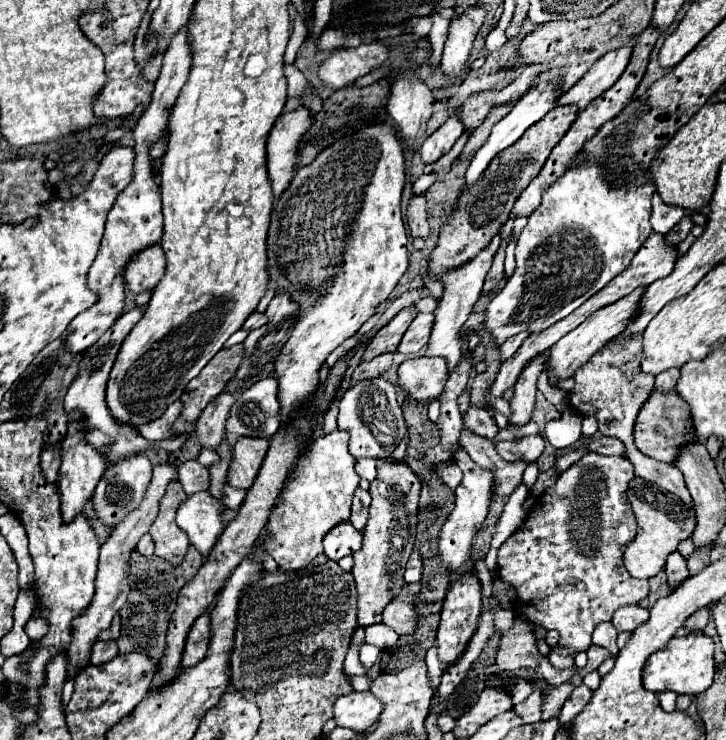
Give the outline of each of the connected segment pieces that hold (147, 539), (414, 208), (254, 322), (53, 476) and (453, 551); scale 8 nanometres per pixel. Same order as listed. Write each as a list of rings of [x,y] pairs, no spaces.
[[[142,535],[138,545],[136,545],[136,551],[146,555],[146,557],[152,557],[154,555],[154,541],[152,541],[152,537],[150,535]]]
[[[412,197],[408,211],[408,227],[410,227],[410,235],[412,237],[420,237],[420,239],[428,239],[430,237],[430,227],[426,221],[426,199],[424,197]]]
[[[254,311],[248,319],[246,319],[246,323],[244,323],[244,327],[242,329],[246,329],[246,331],[254,331],[254,329],[258,329],[258,327],[262,327],[262,325],[266,325],[266,315],[264,313],[258,313],[258,311]]]
[[[50,445],[42,453],[42,471],[44,471],[48,483],[54,483],[58,479],[58,467],[62,463],[60,457],[62,457],[60,455],[60,445]]]
[[[464,449],[456,451],[454,461],[462,469],[464,479],[456,489],[456,507],[450,513],[448,521],[444,523],[444,527],[440,531],[440,539],[438,539],[438,557],[440,557],[442,565],[446,565],[450,571],[460,567],[468,559],[468,555],[470,555],[470,551],[474,547],[472,543],[474,543],[476,531],[482,527],[482,523],[484,523],[484,519],[486,519],[486,515],[490,511],[492,497],[494,497],[494,491],[492,491],[494,489],[494,475],[491,471],[478,467],[470,459],[470,455],[466,455]]]

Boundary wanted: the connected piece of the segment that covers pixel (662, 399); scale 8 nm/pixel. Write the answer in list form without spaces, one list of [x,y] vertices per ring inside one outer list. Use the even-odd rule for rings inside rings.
[[[654,389],[650,399],[644,403],[634,425],[634,439],[636,447],[644,455],[666,463],[674,463],[674,459],[678,457],[680,449],[686,447],[686,443],[696,443],[696,441],[702,443],[702,439],[694,435],[690,407],[686,407],[686,401],[682,401],[676,391],[660,391],[660,389]]]

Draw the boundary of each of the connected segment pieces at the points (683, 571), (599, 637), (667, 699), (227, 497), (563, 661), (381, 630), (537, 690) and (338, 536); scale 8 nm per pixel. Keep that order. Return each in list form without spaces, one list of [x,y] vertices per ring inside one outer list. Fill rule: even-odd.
[[[678,551],[668,557],[668,563],[666,563],[666,569],[664,569],[664,571],[666,571],[666,575],[668,575],[670,591],[674,591],[676,587],[680,587],[682,581],[684,581],[686,577],[690,577],[688,567],[686,567],[686,561],[684,561],[684,557],[682,557]]]
[[[600,623],[596,629],[594,629],[594,635],[592,635],[592,641],[594,645],[598,647],[606,647],[614,657],[618,655],[618,645],[616,645],[616,637],[618,637],[618,629],[612,625],[612,623]]]
[[[664,691],[662,693],[657,694],[660,706],[666,712],[672,712],[676,710],[675,704],[676,704],[677,696],[678,695],[673,691]]]
[[[230,485],[224,487],[224,503],[226,503],[230,509],[238,511],[238,507],[242,505],[242,499],[244,499],[244,497],[246,497],[246,491],[244,491],[244,489],[234,489],[234,487],[230,487]]]
[[[550,653],[548,655],[548,659],[550,659],[550,663],[554,665],[554,667],[558,667],[558,669],[564,669],[564,667],[572,667],[574,665],[574,657],[572,655],[560,655],[560,653]]]
[[[372,625],[366,629],[366,643],[376,645],[380,649],[390,649],[392,645],[396,645],[396,641],[400,639],[400,635],[396,635],[394,629],[390,629],[388,625]]]
[[[534,685],[532,695],[530,695],[526,701],[518,703],[518,705],[514,707],[514,711],[516,711],[526,723],[536,723],[536,721],[540,721],[540,715],[542,715],[542,701],[544,701],[544,689],[542,689],[540,685]]]
[[[340,523],[336,525],[326,537],[324,537],[324,553],[332,561],[340,561],[342,557],[352,555],[362,545],[362,533],[352,527],[352,523]]]

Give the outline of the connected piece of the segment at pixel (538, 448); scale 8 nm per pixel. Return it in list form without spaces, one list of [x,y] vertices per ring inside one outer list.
[[[530,435],[530,437],[522,437],[518,441],[498,441],[496,451],[502,459],[536,461],[544,451],[544,443],[546,443],[546,439],[542,435]]]

